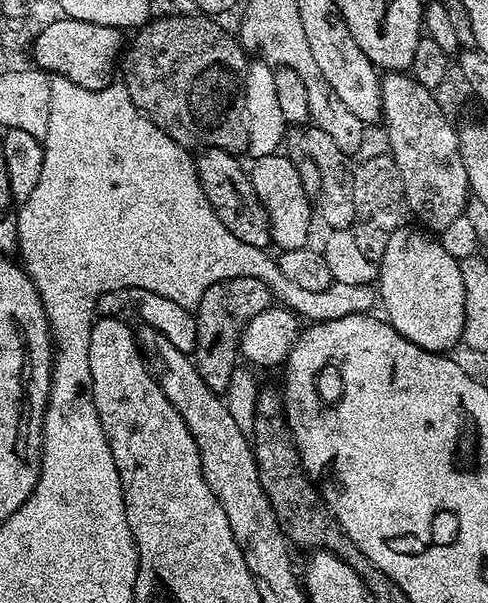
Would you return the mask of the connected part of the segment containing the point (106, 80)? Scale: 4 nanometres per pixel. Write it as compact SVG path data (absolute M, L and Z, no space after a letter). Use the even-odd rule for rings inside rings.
M62 16L42 28L35 37L31 47L32 61L49 74L67 77L75 85L96 92L114 83L113 74L116 75L125 48L123 36L120 28Z

